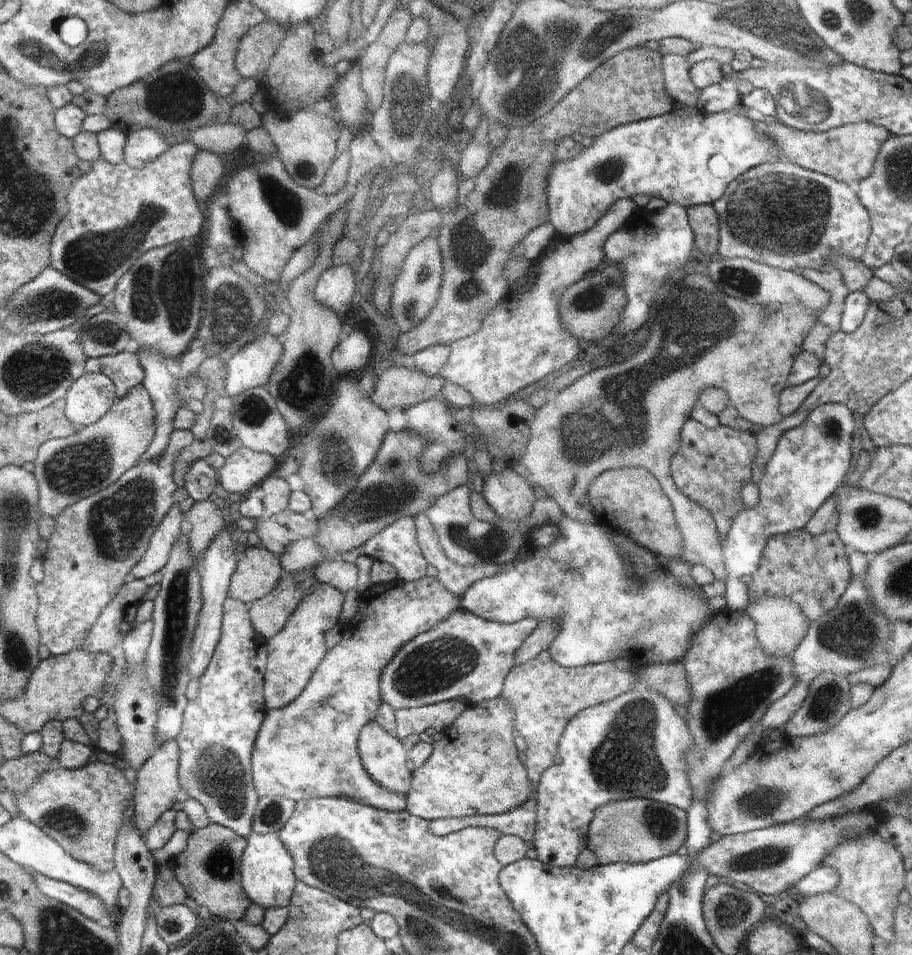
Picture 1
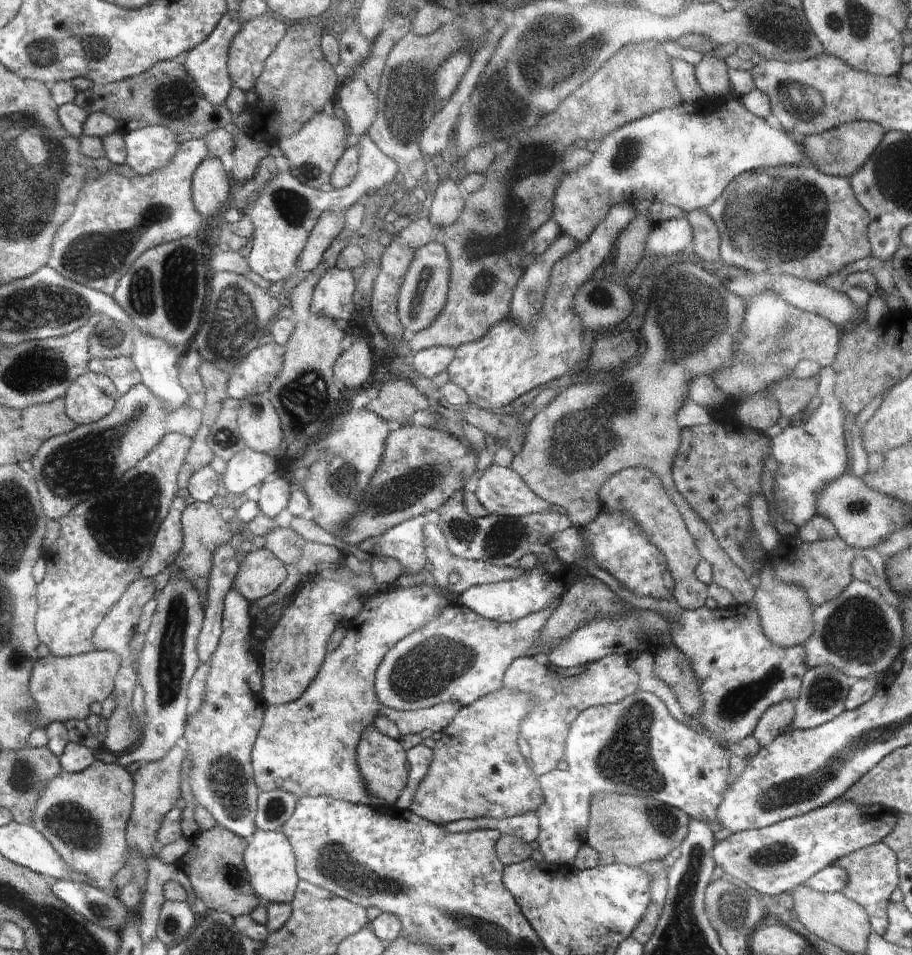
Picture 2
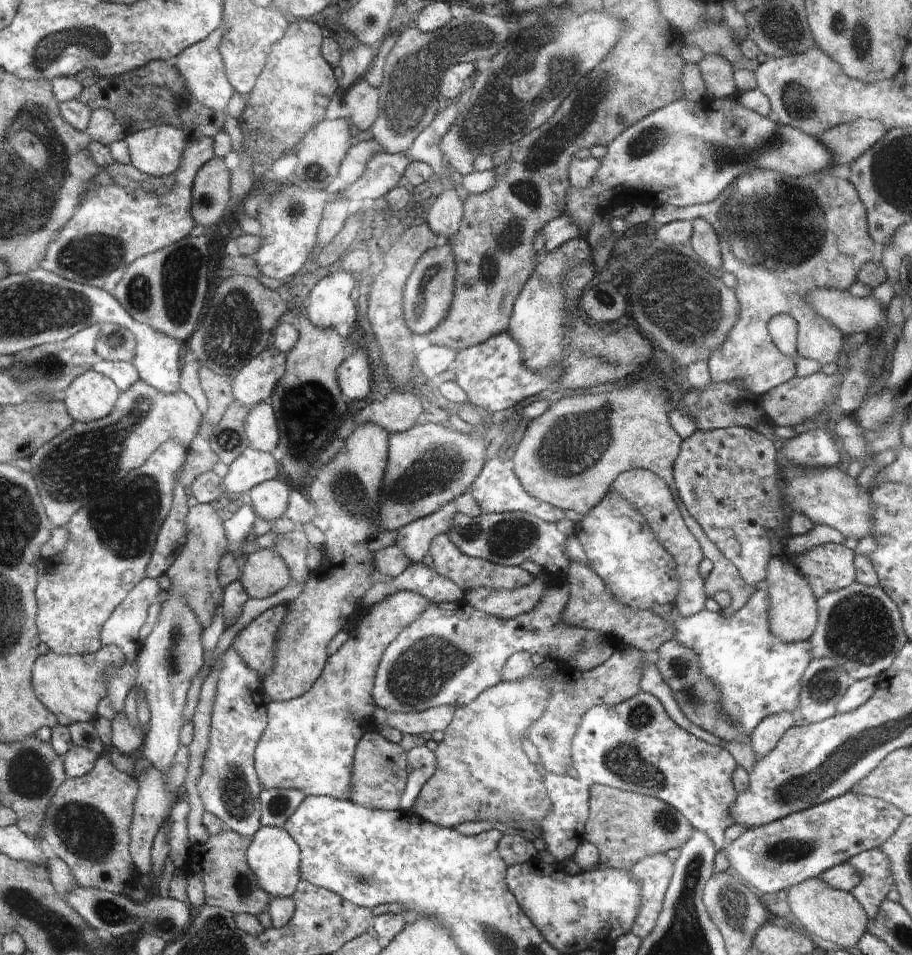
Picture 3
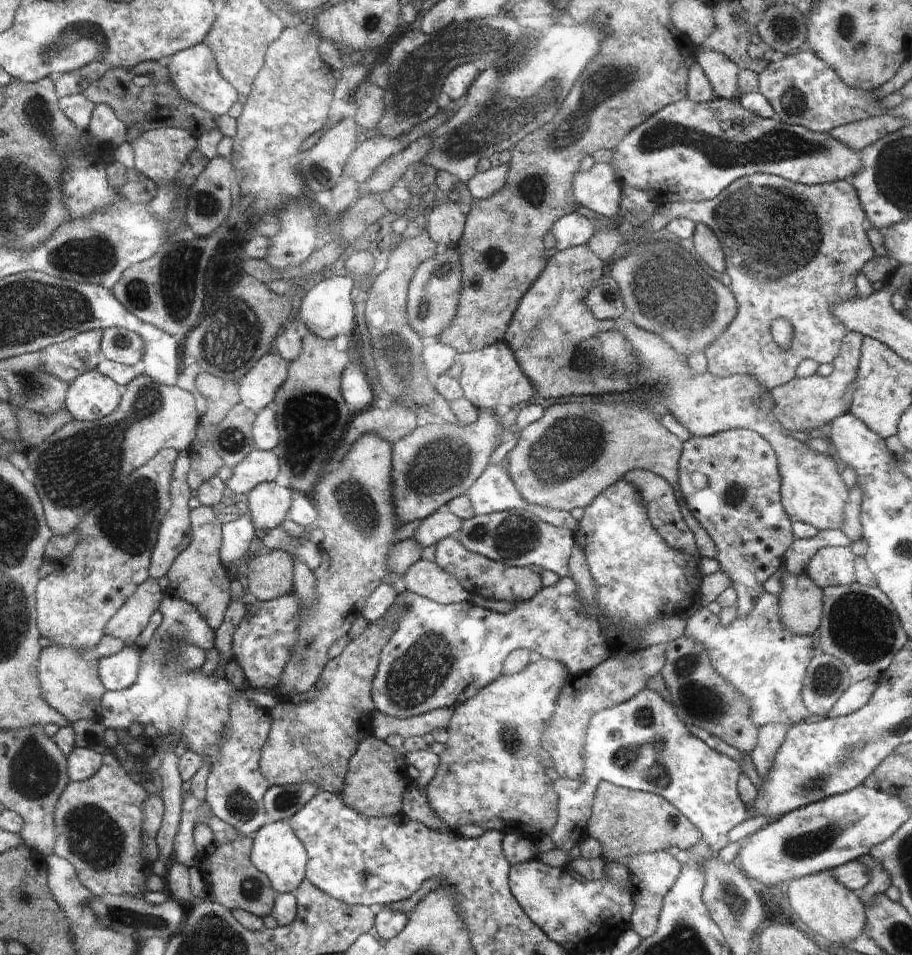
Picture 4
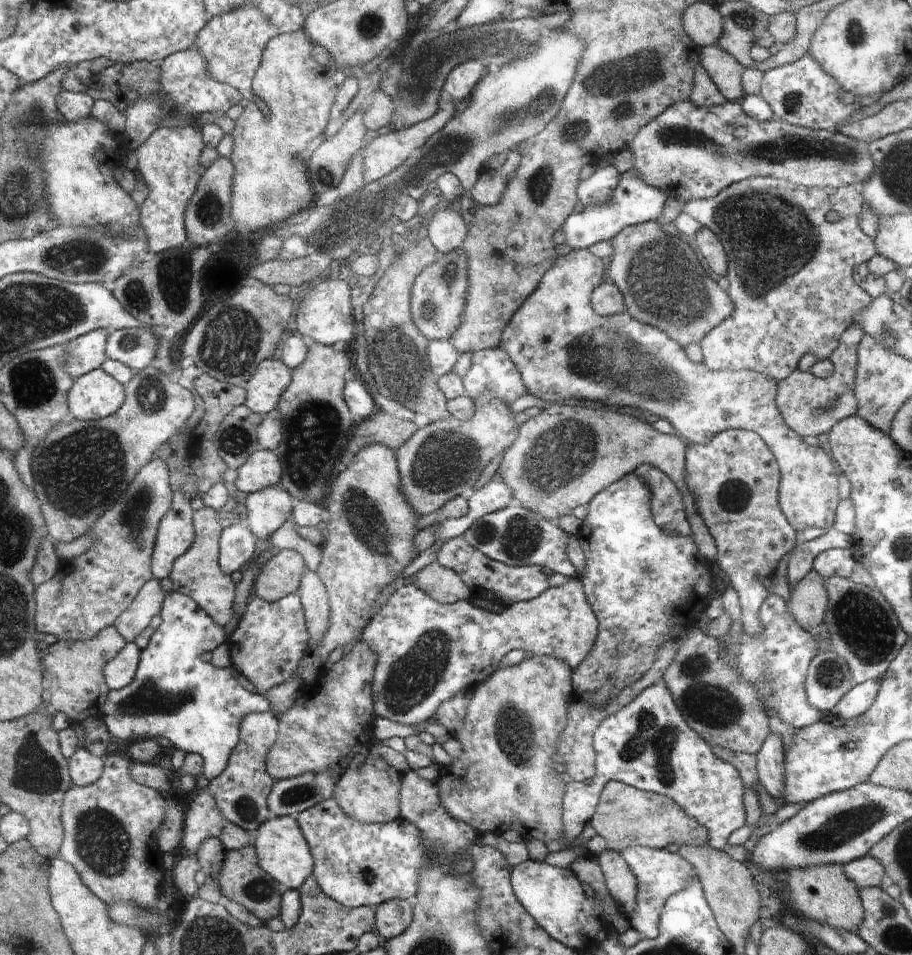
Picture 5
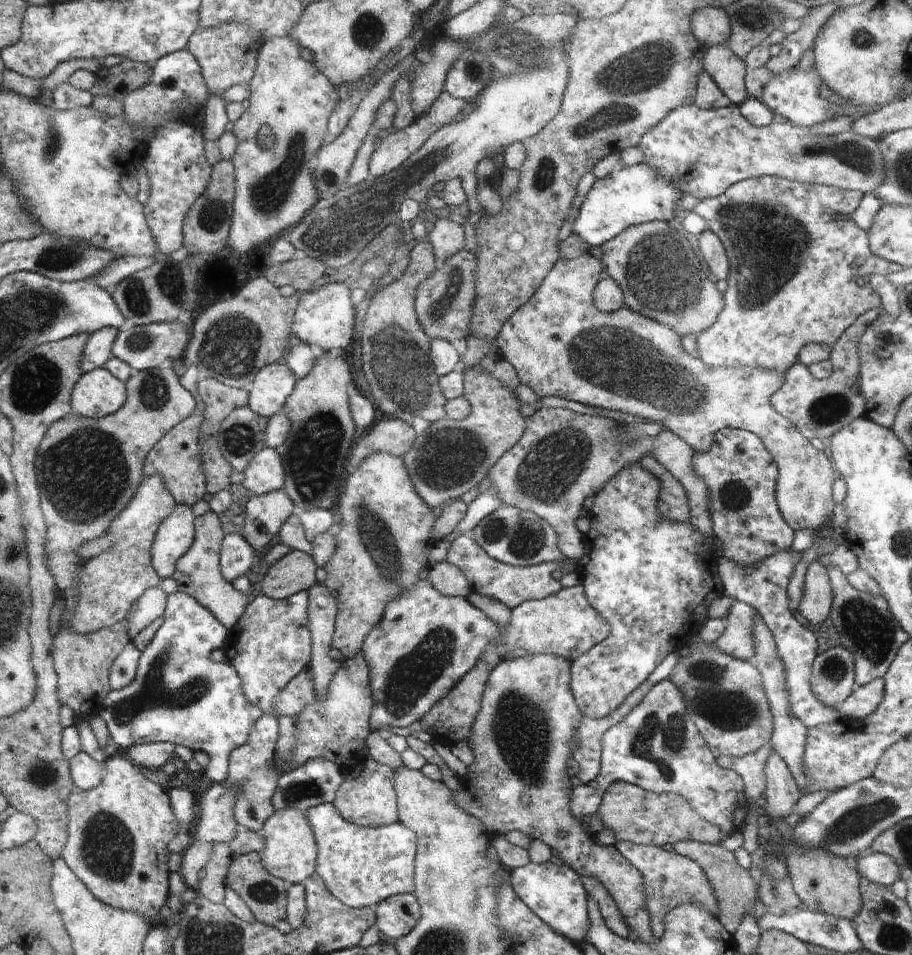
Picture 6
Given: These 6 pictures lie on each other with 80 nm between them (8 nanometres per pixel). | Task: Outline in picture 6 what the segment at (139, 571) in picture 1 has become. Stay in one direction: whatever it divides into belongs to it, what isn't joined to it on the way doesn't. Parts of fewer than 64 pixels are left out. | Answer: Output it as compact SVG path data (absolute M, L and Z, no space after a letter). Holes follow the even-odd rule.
M178 504L173 513L161 522L152 546L152 559L154 570L163 579L177 572L177 560L190 548L196 525L192 522L196 522L192 510L188 505Z

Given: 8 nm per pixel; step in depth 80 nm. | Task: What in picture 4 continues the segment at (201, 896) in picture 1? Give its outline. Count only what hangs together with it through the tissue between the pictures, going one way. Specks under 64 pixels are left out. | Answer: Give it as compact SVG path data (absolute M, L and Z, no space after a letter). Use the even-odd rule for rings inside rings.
M240 834L231 843L214 845L212 853L198 854L196 863L206 877L208 900L220 903L230 910L242 909L264 918L272 914L277 892L270 879L253 865L252 848L252 836Z

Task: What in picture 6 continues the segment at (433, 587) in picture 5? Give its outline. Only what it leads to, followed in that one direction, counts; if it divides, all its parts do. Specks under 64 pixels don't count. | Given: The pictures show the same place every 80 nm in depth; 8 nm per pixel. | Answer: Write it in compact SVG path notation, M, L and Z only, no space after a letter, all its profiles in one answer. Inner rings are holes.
M438 561L428 568L428 579L442 594L455 597L466 597L470 594L466 575L455 564Z

